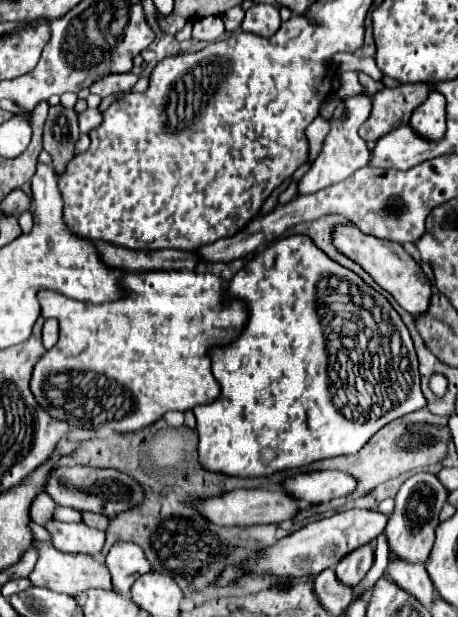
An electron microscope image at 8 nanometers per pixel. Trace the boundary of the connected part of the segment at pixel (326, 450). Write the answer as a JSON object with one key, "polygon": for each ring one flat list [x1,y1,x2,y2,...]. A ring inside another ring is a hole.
{"polygon":[[289,235,275,243,271,243,267,249,257,253,233,279,229,281,229,287,225,291,225,301,243,301,247,307,247,323,243,331,233,339,229,345,217,345,209,349,211,361,213,361,213,375,221,385,221,395,207,405,197,405,193,409,197,417,197,431,199,431,199,461,209,471,221,471,227,475,239,475,239,477,259,477,259,475,271,475,275,471,283,469,295,469,309,465,319,459,337,457,337,455,349,455,357,453,367,439,377,433,383,425,389,421,403,417,411,411,417,411,425,407,425,399,419,391,419,373,413,367,413,361,407,361,407,369,403,369,397,363,389,363,389,385,385,381,377,383,371,397,371,415,351,415,343,419,339,411,343,413,343,405,337,403,335,395,331,393,331,379,328,377,327,335,323,339,325,329,321,327,321,321,315,311,315,293,317,283,323,277,343,277,345,281,359,287,359,291,371,295,371,287,351,269,339,265,331,257,327,257,309,235],[263,447,275,449,277,457,269,463,263,463,259,457,259,451]]}

